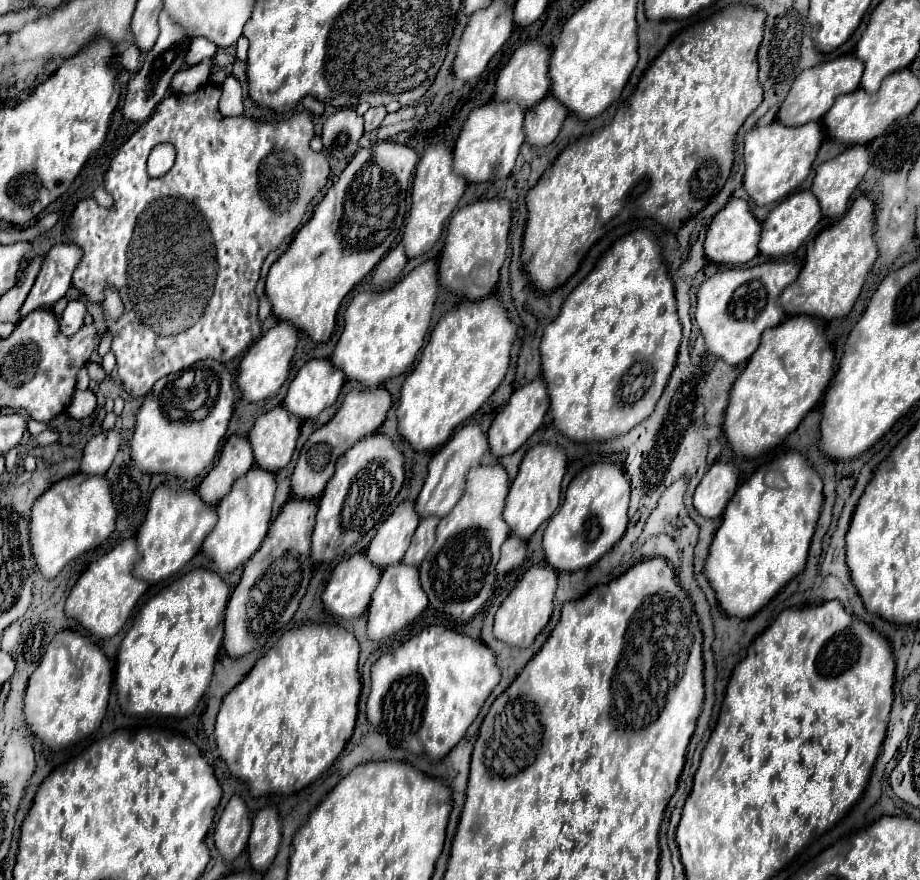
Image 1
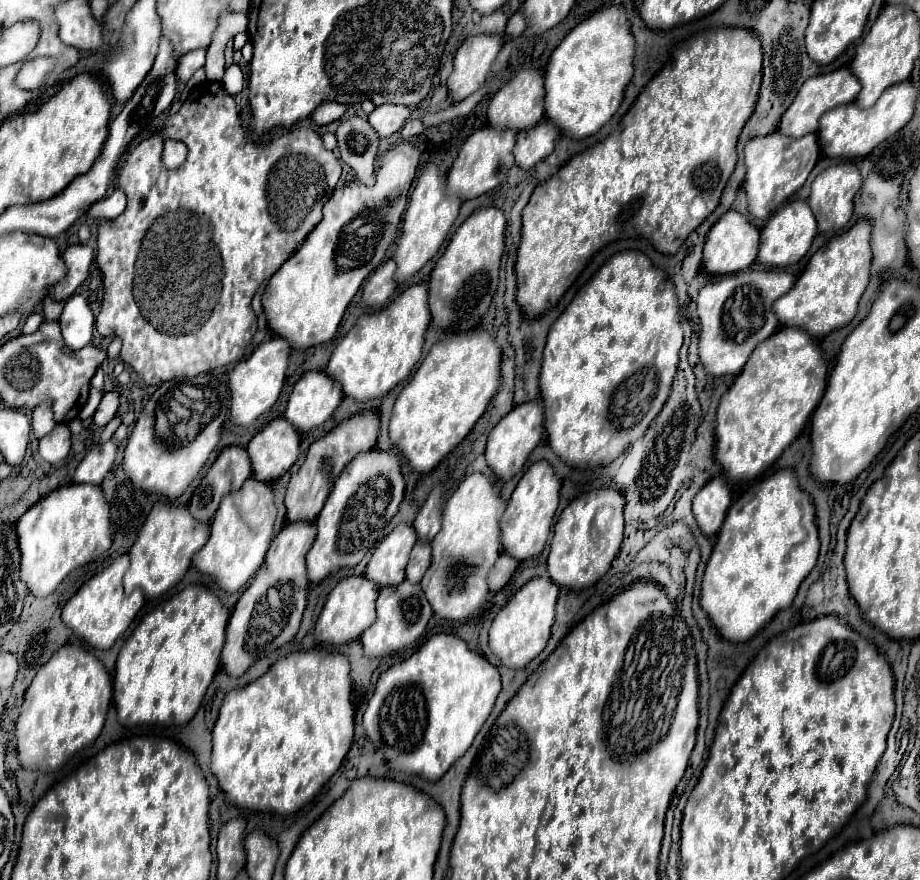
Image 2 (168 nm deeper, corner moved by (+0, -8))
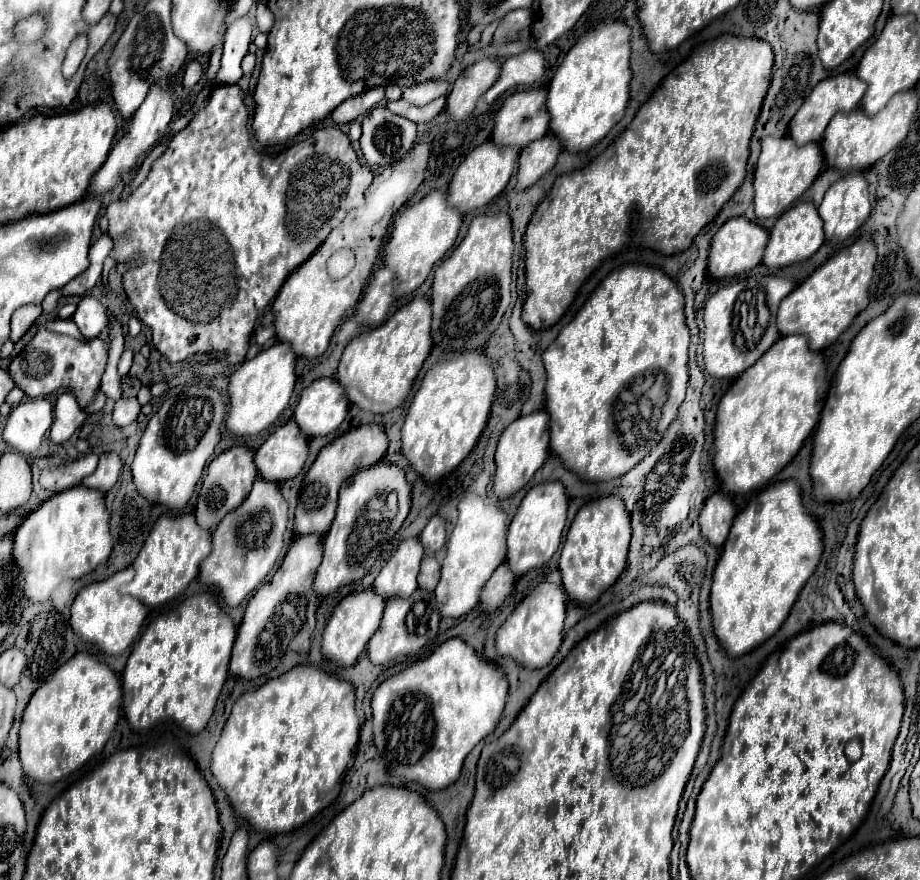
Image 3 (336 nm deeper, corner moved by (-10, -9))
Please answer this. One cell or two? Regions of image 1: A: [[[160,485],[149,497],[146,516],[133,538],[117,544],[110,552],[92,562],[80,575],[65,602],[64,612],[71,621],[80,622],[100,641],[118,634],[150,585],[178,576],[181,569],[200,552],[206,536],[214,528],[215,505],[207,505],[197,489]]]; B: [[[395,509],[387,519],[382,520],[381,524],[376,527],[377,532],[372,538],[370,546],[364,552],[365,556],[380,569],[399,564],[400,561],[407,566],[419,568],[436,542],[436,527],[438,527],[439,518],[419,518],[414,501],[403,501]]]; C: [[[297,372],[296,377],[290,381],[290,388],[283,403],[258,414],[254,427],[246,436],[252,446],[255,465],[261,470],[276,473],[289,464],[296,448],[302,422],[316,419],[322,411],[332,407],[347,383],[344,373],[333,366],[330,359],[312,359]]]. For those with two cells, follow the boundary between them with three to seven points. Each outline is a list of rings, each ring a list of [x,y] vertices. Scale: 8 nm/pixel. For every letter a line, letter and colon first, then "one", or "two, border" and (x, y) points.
A: two, border (135, 537), (138, 557), (132, 567), (132, 573), (146, 581), (149, 585)
B: two, border (420, 518), (410, 540), (401, 561)
C: two, border (282, 403), (286, 409), (294, 413), (302, 421)

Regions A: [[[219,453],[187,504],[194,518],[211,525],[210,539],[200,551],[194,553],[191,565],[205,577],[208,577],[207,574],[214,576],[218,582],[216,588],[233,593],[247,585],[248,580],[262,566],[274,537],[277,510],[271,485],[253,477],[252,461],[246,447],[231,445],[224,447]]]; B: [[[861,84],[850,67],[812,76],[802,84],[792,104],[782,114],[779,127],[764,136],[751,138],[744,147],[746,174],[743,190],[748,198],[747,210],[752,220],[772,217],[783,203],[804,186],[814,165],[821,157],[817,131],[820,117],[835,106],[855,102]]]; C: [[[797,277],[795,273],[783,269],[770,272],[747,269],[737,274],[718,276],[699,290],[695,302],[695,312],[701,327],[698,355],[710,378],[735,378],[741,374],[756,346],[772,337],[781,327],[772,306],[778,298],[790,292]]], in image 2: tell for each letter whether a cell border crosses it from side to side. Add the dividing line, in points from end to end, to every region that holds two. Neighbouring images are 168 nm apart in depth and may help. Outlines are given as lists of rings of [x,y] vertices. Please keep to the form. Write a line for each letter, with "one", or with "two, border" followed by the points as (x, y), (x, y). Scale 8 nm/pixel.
A: two, border (252, 477), (250, 476), (238, 489), (228, 493), (220, 501), (210, 523)
B: two, border (776, 131), (789, 137), (802, 137), (806, 133), (816, 133)
C: one

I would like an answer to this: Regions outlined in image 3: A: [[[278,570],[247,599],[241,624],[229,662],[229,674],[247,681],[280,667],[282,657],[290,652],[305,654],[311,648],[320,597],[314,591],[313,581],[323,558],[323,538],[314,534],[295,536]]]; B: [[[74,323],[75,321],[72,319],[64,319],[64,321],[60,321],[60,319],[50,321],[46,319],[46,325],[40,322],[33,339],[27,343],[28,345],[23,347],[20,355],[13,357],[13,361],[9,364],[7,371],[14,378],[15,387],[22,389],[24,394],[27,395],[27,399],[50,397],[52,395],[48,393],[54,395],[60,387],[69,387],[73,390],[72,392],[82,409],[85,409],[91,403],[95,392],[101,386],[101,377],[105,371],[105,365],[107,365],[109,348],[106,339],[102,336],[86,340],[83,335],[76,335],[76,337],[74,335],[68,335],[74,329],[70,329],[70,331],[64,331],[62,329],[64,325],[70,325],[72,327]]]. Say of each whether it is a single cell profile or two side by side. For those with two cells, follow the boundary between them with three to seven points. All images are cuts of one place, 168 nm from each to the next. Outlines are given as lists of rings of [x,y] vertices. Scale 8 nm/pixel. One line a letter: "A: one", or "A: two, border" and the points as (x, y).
A: one
B: one

